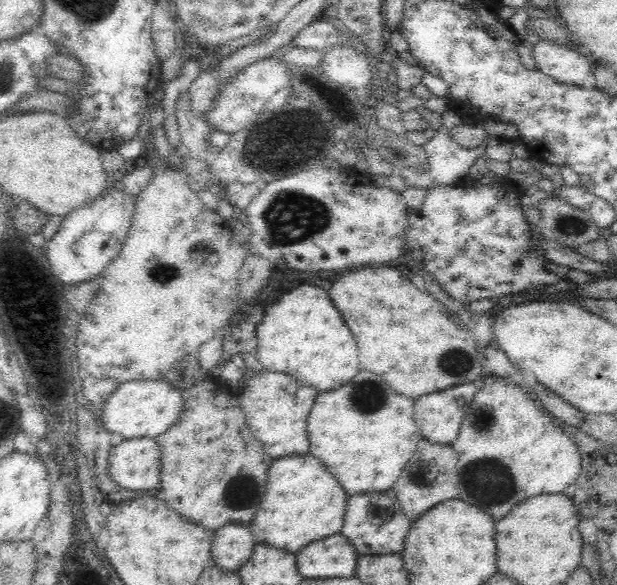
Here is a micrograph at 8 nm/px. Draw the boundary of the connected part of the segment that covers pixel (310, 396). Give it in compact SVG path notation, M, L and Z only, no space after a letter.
M260 372L248 380L240 404L246 416L246 424L256 440L260 440L272 458L284 458L294 454L308 454L306 418L316 398L316 390L308 384L298 384L292 376L278 372Z

